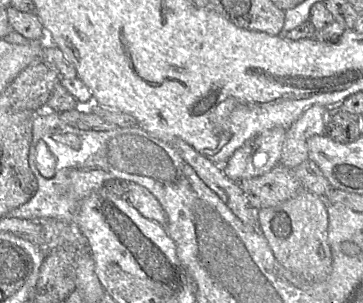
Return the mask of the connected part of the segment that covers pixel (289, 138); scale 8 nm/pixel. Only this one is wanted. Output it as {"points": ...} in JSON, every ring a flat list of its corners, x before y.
{"points":[[325,106,309,107,287,129,279,165,294,169,309,158,307,140,314,135,325,135,327,112]]}

